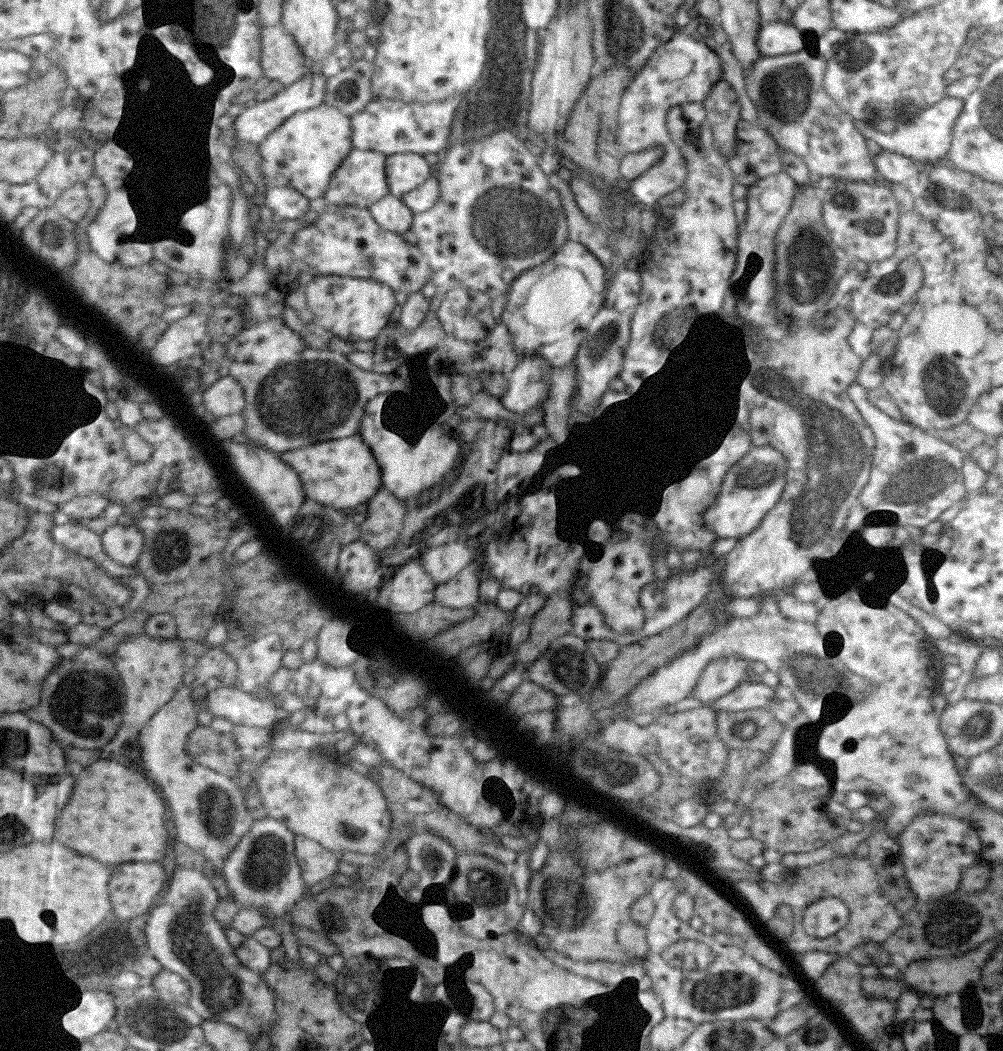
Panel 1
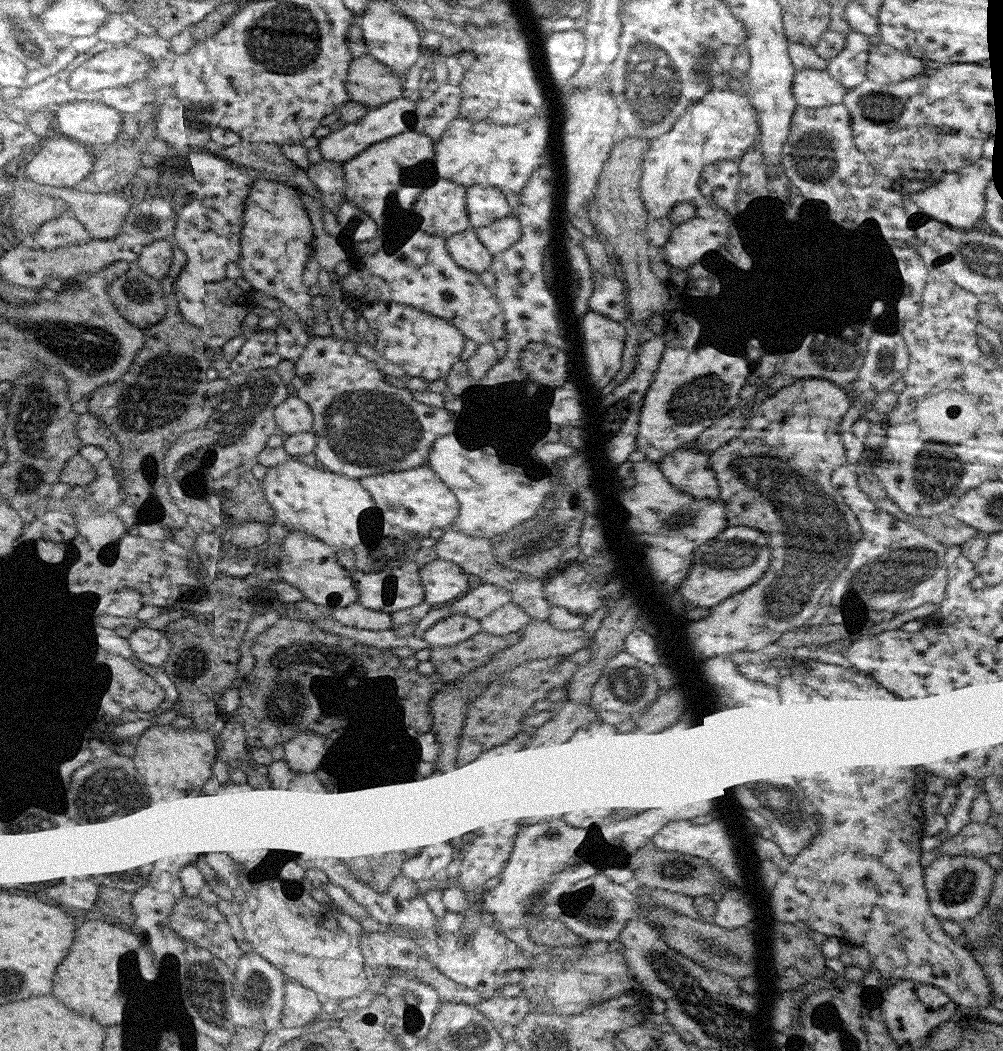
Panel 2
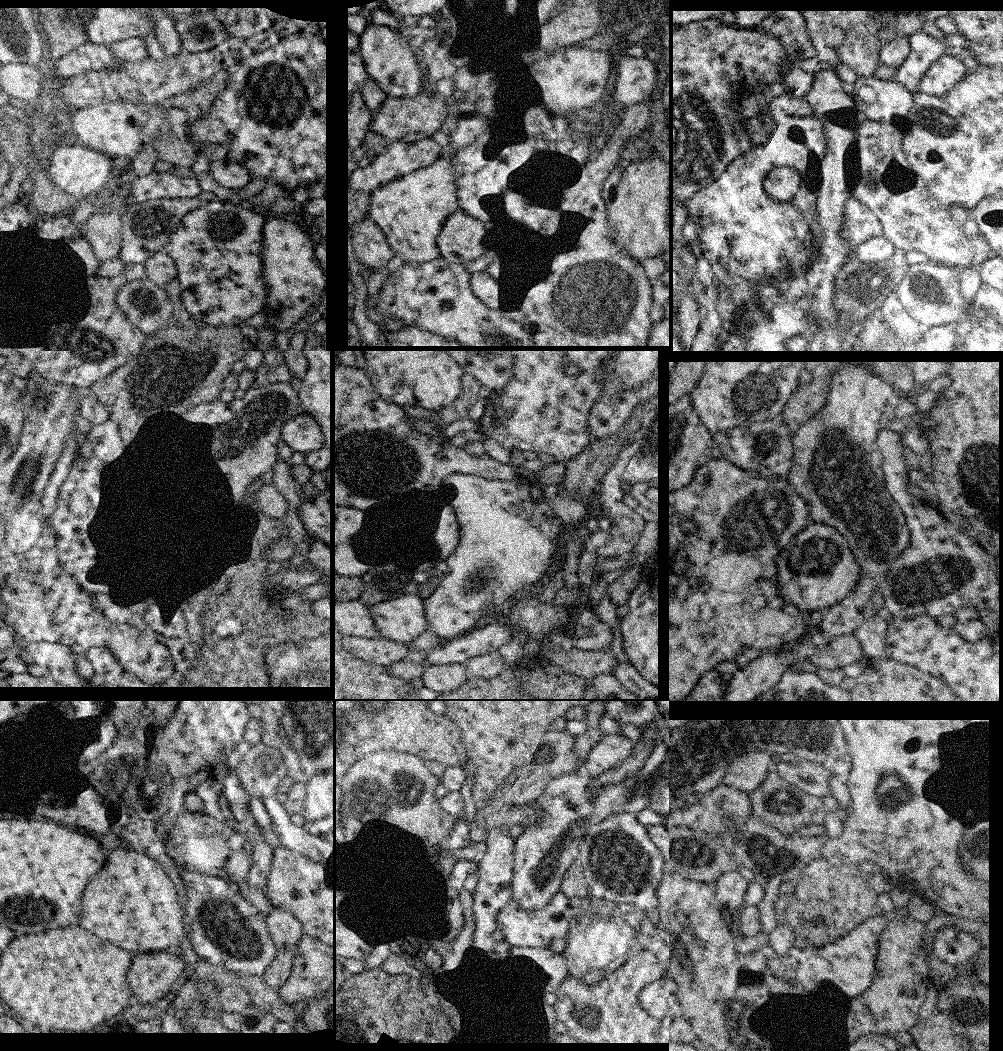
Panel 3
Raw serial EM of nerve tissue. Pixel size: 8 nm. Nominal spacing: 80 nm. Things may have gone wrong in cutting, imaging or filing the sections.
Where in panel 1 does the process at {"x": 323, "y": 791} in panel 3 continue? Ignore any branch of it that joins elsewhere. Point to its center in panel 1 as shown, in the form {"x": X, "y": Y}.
{"x": 340, "y": 641}

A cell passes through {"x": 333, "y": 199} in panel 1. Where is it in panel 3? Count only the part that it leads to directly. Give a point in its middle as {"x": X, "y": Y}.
{"x": 466, "y": 239}

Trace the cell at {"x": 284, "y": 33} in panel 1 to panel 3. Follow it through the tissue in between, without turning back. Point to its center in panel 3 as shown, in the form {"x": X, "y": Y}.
{"x": 399, "y": 116}

